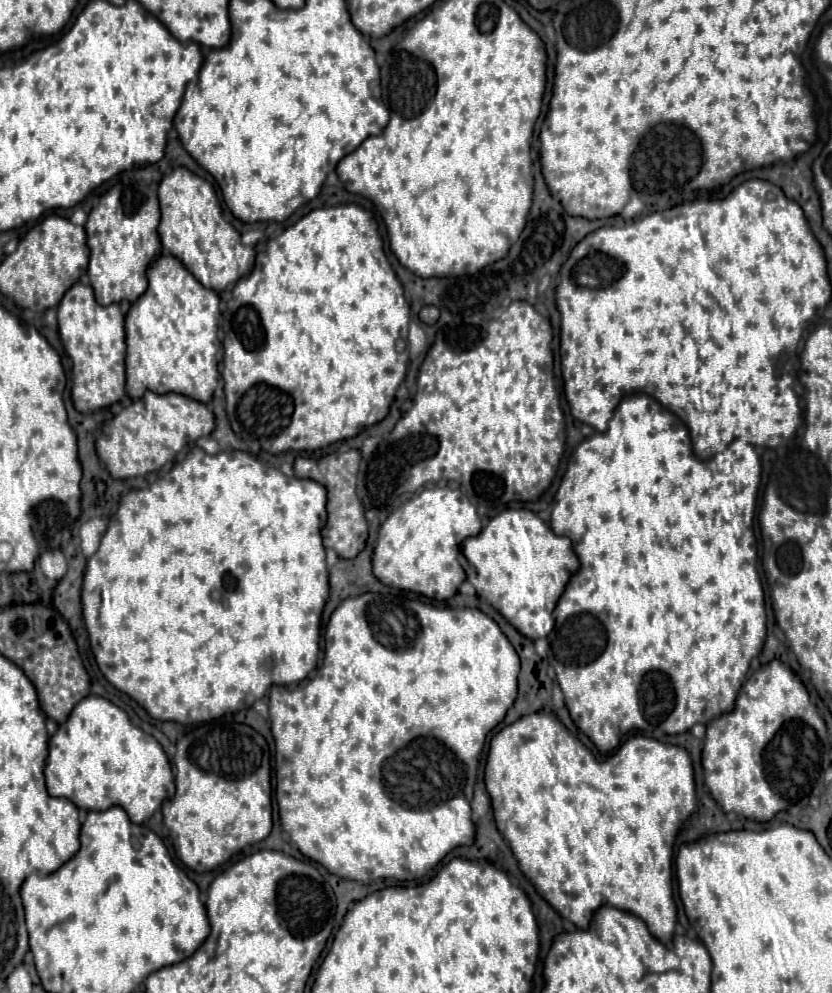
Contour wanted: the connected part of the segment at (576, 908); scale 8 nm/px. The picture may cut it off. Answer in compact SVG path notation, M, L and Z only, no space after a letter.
M539 710L527 716L521 716L513 724L505 726L499 730L491 742L489 742L489 754L487 754L487 764L485 764L485 788L491 796L491 806L493 806L493 816L497 830L503 834L503 838L509 842L521 872L525 878L535 886L535 890L567 920L571 920L577 928L587 928L591 922L593 912L603 906L611 904L619 910L631 912L645 920L649 932L657 936L661 942L669 944L673 938L675 930L675 904L673 904L673 894L671 894L671 856L673 856L673 844L675 844L675 834L681 826L683 820L687 820L693 810L695 810L695 782L693 782L693 766L691 758L685 748L681 746L665 746L659 740L647 738L647 736L631 736L627 738L625 744L619 746L615 754L611 754L605 760L597 760L595 754L583 746L579 738L575 738L551 710Z

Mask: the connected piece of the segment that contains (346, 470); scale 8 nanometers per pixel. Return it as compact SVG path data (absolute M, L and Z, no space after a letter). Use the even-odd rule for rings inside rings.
M347 450L341 454L329 454L319 460L295 460L295 476L297 478L311 478L327 488L327 524L323 528L323 544L325 548L333 548L339 558L355 558L367 540L367 520L363 512L363 504L355 492L355 478L359 470L361 454L359 450Z

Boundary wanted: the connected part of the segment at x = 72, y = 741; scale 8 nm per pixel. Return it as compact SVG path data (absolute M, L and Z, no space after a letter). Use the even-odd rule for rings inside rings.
M85 696L49 738L45 784L51 796L69 798L83 810L121 806L131 822L145 822L173 796L173 774L161 744L131 724L127 712L101 696Z

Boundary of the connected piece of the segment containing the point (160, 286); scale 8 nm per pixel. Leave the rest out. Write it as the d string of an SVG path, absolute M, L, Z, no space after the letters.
M159 254L147 268L147 290L131 304L125 316L125 374L127 396L137 400L151 390L155 394L177 392L199 402L209 402L219 380L217 338L219 294L205 288L171 254Z

